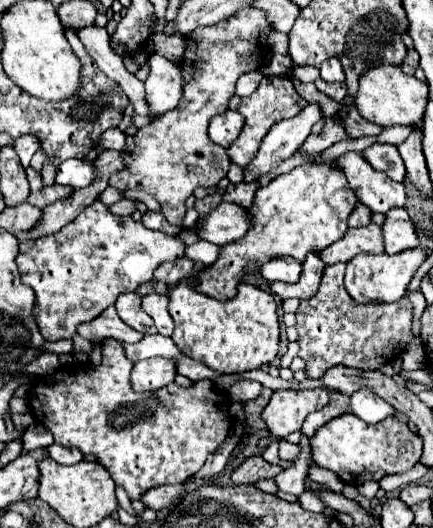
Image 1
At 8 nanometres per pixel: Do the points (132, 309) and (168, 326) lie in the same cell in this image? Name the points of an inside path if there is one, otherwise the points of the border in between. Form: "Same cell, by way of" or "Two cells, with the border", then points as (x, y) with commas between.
Two cells, with the border (142, 297), (142, 308), (144, 308), (146, 314), (148, 314), (148, 316), (152, 318), (153, 323), (156, 325), (157, 333)

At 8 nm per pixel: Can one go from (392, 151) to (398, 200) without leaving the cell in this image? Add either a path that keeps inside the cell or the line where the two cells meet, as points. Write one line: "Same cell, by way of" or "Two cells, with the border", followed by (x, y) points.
Two cells, with the border (360, 153), (372, 165), (372, 168), (375, 168), (380, 172), (385, 172), (392, 180), (395, 180), (396, 182), (403, 182)

